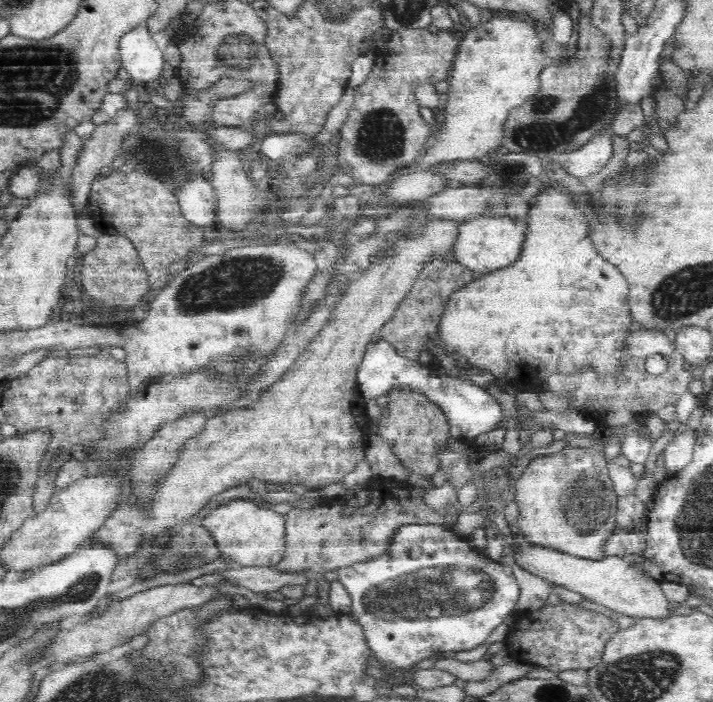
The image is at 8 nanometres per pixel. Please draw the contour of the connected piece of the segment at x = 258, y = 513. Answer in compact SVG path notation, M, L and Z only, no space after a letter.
M249 499L231 500L218 505L218 508L207 509L200 520L201 524L214 537L217 547L222 551L224 559L237 566L275 566L285 556L285 515L277 514L272 510L260 508L254 501Z

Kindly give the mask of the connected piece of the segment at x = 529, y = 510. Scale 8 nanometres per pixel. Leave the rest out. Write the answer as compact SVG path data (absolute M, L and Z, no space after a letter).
M565 446L559 452L546 452L545 456L538 456L528 464L522 476L515 481L515 502L520 512L515 529L521 532L531 545L552 548L553 550L565 552L567 555L579 556L584 559L600 560L606 557L606 540L613 536L614 530L618 526L616 522L618 520L618 499L616 498L616 493L614 493L610 478L610 460L606 460L606 452L602 451L602 448L573 448Z

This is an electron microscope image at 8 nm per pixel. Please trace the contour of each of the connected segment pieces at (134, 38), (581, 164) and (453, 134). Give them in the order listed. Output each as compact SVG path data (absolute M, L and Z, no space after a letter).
M144 25L132 28L122 36L119 53L124 70L131 76L131 83L153 81L164 68L162 51Z
M606 129L598 131L586 144L570 153L563 164L568 174L584 179L600 172L613 156L613 135Z
M493 17L472 29L464 29L460 34L456 62L448 76L444 126L436 132L436 142L416 160L416 166L388 186L384 194L388 214L403 207L420 210L423 203L440 194L450 182L446 176L433 172L440 164L488 158L488 154L502 144L505 119L514 107L524 104L540 90L539 74L551 64L549 56L541 49L545 41L546 36L538 33L534 24L511 17Z

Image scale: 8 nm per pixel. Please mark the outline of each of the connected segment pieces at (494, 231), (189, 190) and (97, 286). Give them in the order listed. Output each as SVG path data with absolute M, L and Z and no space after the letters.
M482 214L462 222L454 241L451 258L470 269L477 277L500 271L516 263L526 241L526 224L512 220L506 214Z
M199 174L188 178L182 190L176 192L176 199L180 200L181 213L186 220L204 228L217 227L217 193L210 180L206 180Z
M106 235L95 240L92 252L84 256L84 266L82 266L82 286L84 292L92 298L92 304L100 308L102 312L110 312L116 308L130 308L134 306L140 298L144 298L150 290L149 274L146 273L143 262L140 262L139 253L136 252L136 274L132 270L126 270L120 266L134 254L134 248L130 240L125 237Z

